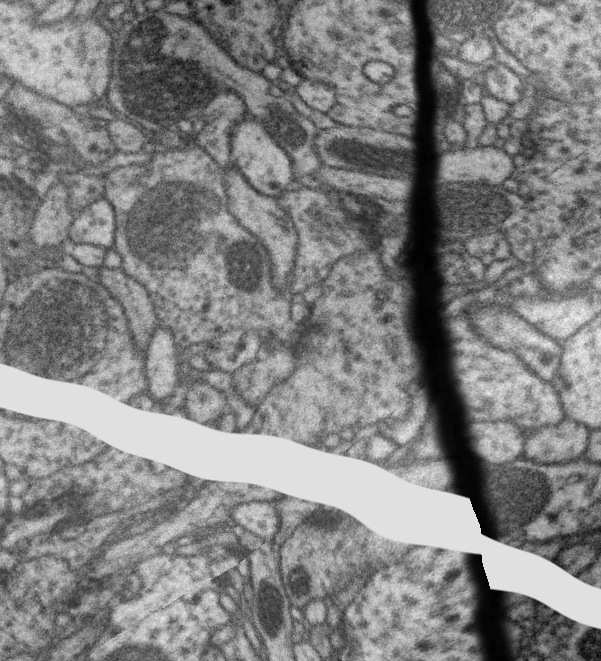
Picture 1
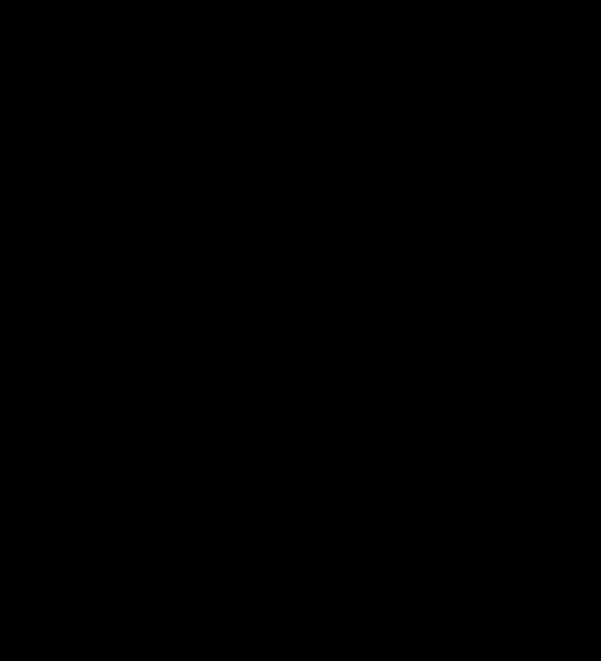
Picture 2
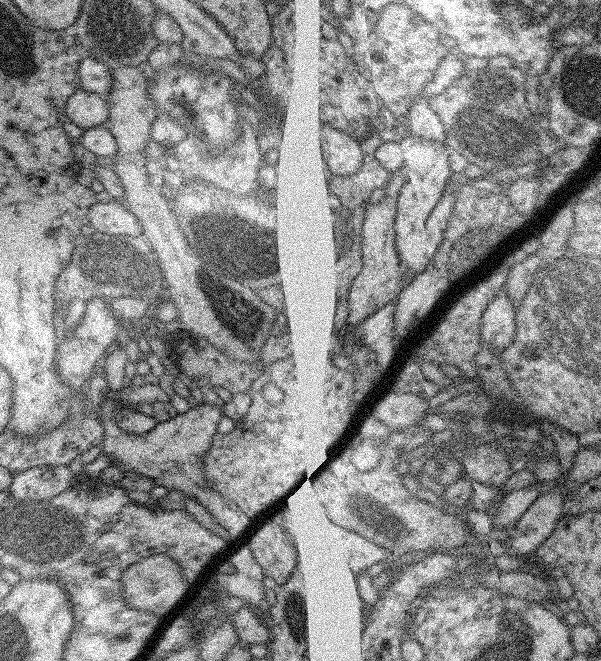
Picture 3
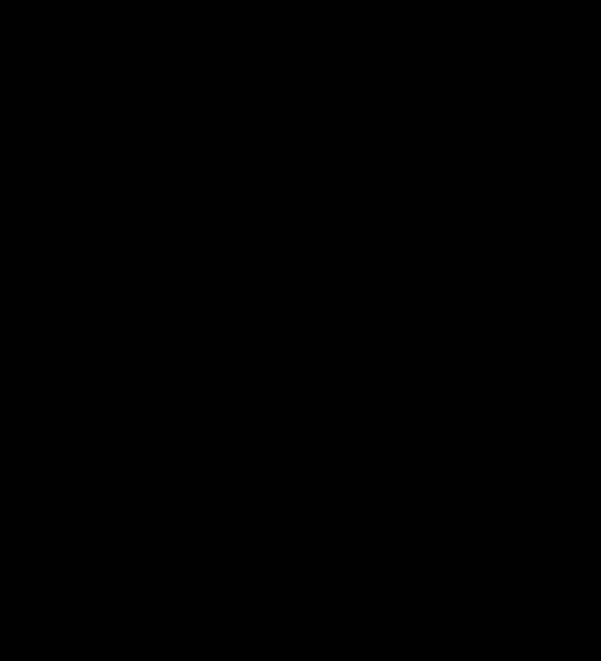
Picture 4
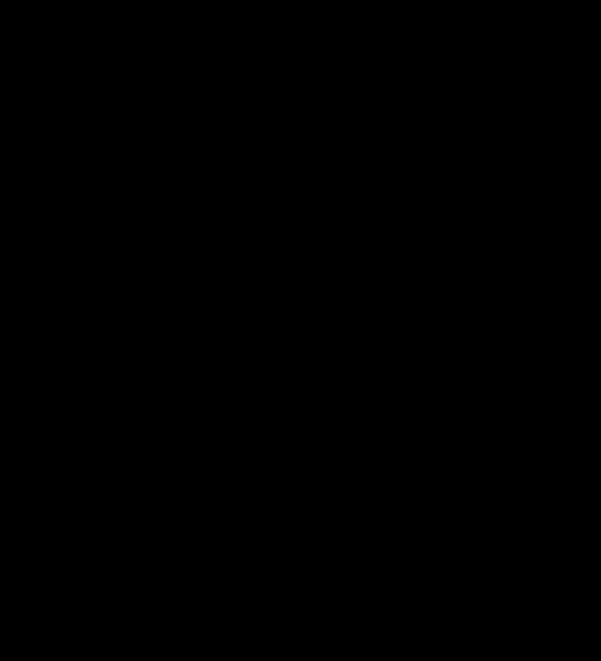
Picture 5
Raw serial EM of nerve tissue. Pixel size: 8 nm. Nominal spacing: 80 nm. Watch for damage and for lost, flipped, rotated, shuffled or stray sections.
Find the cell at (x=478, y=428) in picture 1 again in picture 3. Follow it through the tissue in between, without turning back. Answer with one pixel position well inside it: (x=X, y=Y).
(x=37, y=484)

